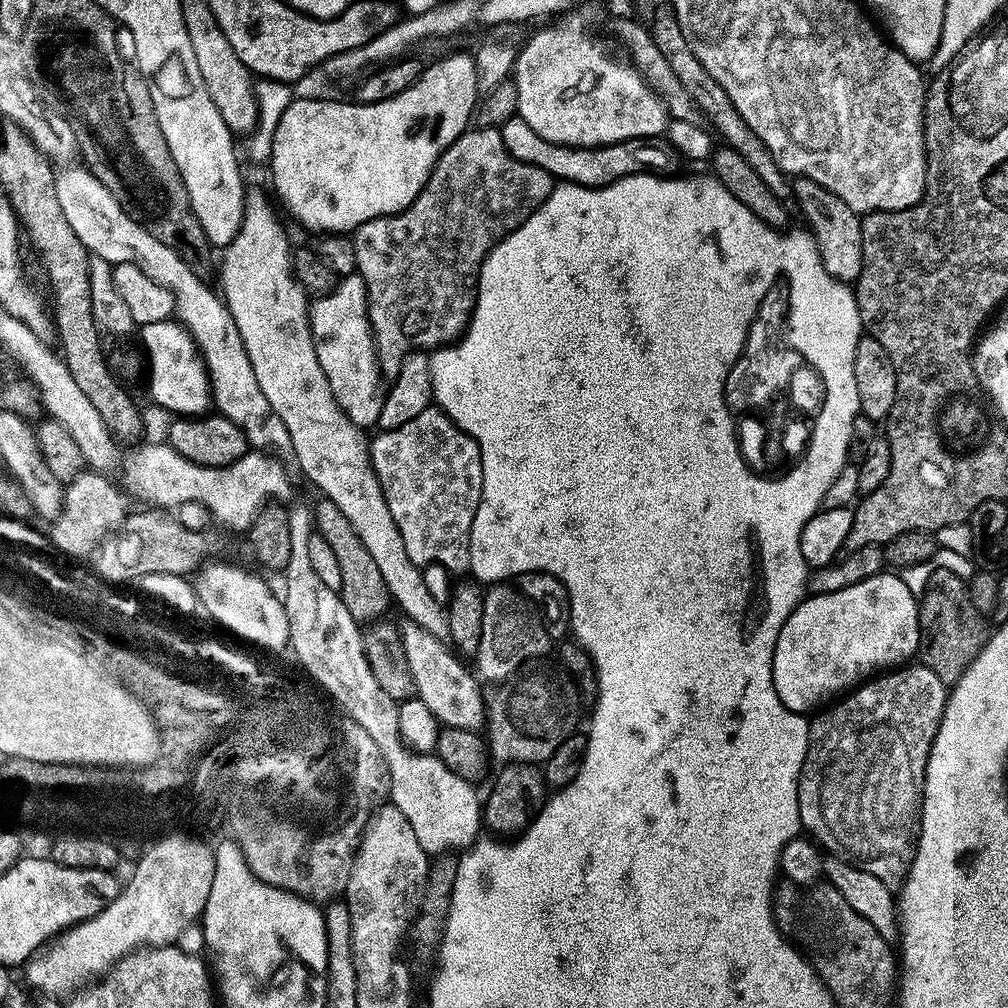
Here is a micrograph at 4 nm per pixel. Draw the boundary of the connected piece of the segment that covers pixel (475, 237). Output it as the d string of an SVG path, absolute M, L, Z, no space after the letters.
M477 126L469 127L464 131L461 136L458 137L454 143L447 148L447 150L442 153L442 155L438 158L438 162L432 168L432 173L428 175L428 181L424 183L422 186L422 190L417 196L414 198L412 202L401 212L395 212L392 216L379 216L378 218L374 218L370 222L366 222L365 224L360 225L359 228L355 229L351 233L350 239L352 241L352 255L354 257L354 268L358 273L361 280L364 282L364 288L368 292L368 320L372 323L372 339L376 342L376 354L380 362L380 370L381 373L385 377L390 376L390 378L396 378L401 369L401 365L404 364L406 357L408 355L407 352L411 350L411 348L428 348L427 350L435 350L437 348L443 348L457 340L460 339L461 336L464 335L464 329L467 328L469 319L472 314L472 308L476 305L476 277L480 275L480 263L485 260L488 256L489 250L497 244L503 236L508 236L512 231L515 230L519 224L522 222L526 222L526 218L528 215L539 206L542 201L544 201L548 195L552 193L554 187L554 178L550 175L546 170L542 170L542 166L534 166L533 164L527 164L526 162L522 162L518 158L514 158L510 155L510 153L506 150L506 146L502 142L502 134L500 133L499 127L497 128L479 128Z

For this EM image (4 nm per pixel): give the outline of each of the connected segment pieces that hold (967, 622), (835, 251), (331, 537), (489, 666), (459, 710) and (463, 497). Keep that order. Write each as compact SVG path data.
M936 568L926 586L924 595L919 597L918 600L920 610L919 663L926 665L930 670L934 670L934 674L938 674L938 678L942 678L942 682L949 686L955 684L960 675L974 662L974 658L984 649L984 644L990 635L989 621L986 616L986 621L984 621L979 606L972 601L972 596L968 593L968 588L964 584L967 584L965 577L954 574L950 570Z
M797 176L791 181L792 199L796 202L798 215L805 220L807 231L814 237L820 261L824 269L835 280L854 282L860 277L862 270L862 230L860 229L861 217L842 198L830 194L818 182L805 176Z
M320 498L320 501L314 504L314 528L322 538L326 538L330 550L334 550L342 573L342 586L338 594L346 610L350 610L350 614L358 622L379 621L385 615L384 611L387 610L388 604L390 608L388 587L386 582L382 582L382 573L378 571L370 550L366 550L362 538L354 534L354 526L350 526L346 514L342 514L342 510L334 506L334 502L330 502L327 498Z
M496 582L491 585L492 589L484 592L482 642L474 657L475 671L484 682L504 682L507 676L515 677L527 660L536 660L539 656L546 655L548 647L552 648L554 644L552 637L548 635L548 624L542 619L532 601L521 596L513 585L511 588L508 584L511 583Z
M405 619L403 623L398 630L402 638L403 658L415 682L417 697L443 727L481 731L487 721L487 705L479 679L462 664L461 657L441 637L423 630L412 620Z
M435 406L422 410L404 426L381 431L377 435L373 435L370 440L374 474L382 486L390 518L394 518L398 534L402 534L402 546L406 546L410 562L421 566L441 564L447 572L467 573L470 562L470 526L474 526L474 514L482 498L482 458L476 439L464 433L445 412Z

